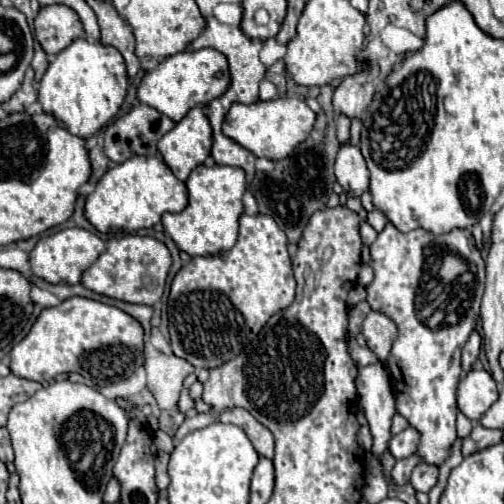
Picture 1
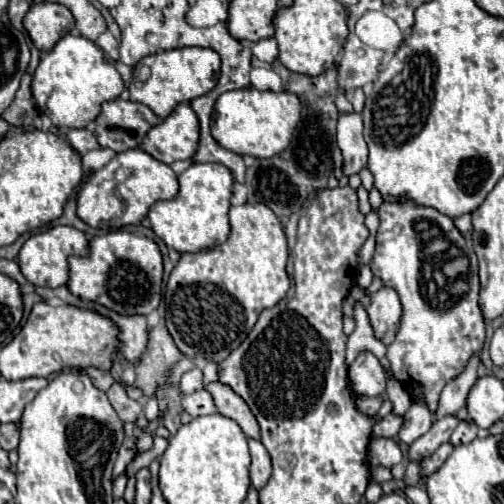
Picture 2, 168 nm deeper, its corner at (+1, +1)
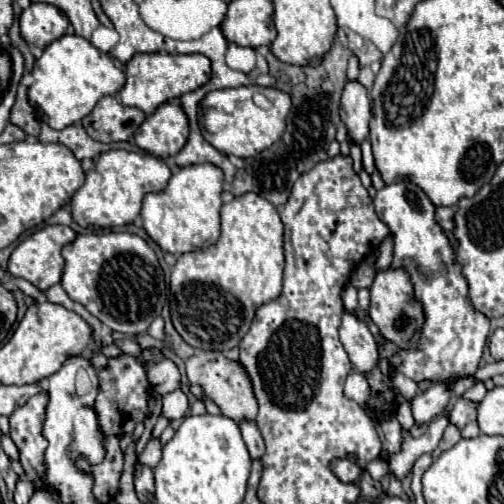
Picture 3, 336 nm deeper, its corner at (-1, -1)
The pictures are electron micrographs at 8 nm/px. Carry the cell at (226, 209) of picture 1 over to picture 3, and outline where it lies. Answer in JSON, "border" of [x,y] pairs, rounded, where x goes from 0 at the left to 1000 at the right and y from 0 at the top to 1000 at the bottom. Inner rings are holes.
{"border":[[[419,325],[359,333],[339,349],[331,373],[288,385],[280,413],[288,460],[323,500],[339,500],[343,508],[427,484],[435,472],[435,417],[442,405],[438,377],[442,341],[435,341],[435,333],[419,333]]]}

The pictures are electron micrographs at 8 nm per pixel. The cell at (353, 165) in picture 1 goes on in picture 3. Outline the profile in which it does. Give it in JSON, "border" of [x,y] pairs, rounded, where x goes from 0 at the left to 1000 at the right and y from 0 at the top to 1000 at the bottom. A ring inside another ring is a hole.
{"border":[[[688,159],[677,190],[677,238],[688,246],[692,274],[720,282],[732,270],[736,198],[728,175],[712,159]]]}

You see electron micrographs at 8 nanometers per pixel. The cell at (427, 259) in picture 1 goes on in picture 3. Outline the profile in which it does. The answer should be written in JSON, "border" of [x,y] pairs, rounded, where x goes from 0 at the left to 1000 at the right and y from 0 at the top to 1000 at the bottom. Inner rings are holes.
{"border":[[[815,357],[768,365],[748,377],[740,397],[748,429],[772,448],[784,468],[780,532],[804,532],[823,567],[823,591],[843,611],[843,643],[827,694],[796,694],[776,710],[776,722],[808,750],[887,754],[935,746],[954,714],[970,663],[970,631],[946,619],[927,587],[927,560],[911,540],[899,488],[883,460],[863,440],[863,409],[851,389]]]}

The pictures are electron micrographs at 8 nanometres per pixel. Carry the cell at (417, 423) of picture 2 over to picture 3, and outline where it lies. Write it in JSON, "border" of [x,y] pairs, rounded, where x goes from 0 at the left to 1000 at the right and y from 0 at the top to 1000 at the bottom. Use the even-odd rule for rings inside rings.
{"border":[[[863,762],[843,782],[827,782],[815,794],[823,837],[839,841],[839,837],[851,837],[859,825],[875,821],[883,813],[883,806],[891,802],[895,782],[899,782],[899,774],[891,762]]]}

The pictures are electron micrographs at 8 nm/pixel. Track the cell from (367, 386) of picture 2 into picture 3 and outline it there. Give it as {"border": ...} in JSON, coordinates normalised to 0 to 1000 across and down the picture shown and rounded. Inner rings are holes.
{"border":[[[681,619],[673,647],[673,675],[692,702],[704,734],[732,738],[748,722],[748,675],[728,643],[704,619]]]}

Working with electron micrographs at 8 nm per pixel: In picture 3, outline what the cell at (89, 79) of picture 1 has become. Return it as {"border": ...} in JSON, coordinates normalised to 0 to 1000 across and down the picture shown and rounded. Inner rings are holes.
{"border":[[[129,67],[101,83],[85,99],[81,115],[69,119],[62,147],[69,163],[58,171],[58,206],[85,226],[85,232],[73,236],[93,242],[109,258],[157,242],[204,190],[232,187],[248,167],[248,147],[228,131],[224,115],[196,103],[181,83],[149,67]]]}

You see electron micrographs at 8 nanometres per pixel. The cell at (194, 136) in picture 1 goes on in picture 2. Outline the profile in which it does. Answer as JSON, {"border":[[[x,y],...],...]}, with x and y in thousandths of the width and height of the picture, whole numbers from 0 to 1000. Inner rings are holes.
{"border":[[[355,206],[347,222],[319,238],[288,270],[284,298],[323,325],[379,317],[395,290],[395,242],[375,206]]]}

